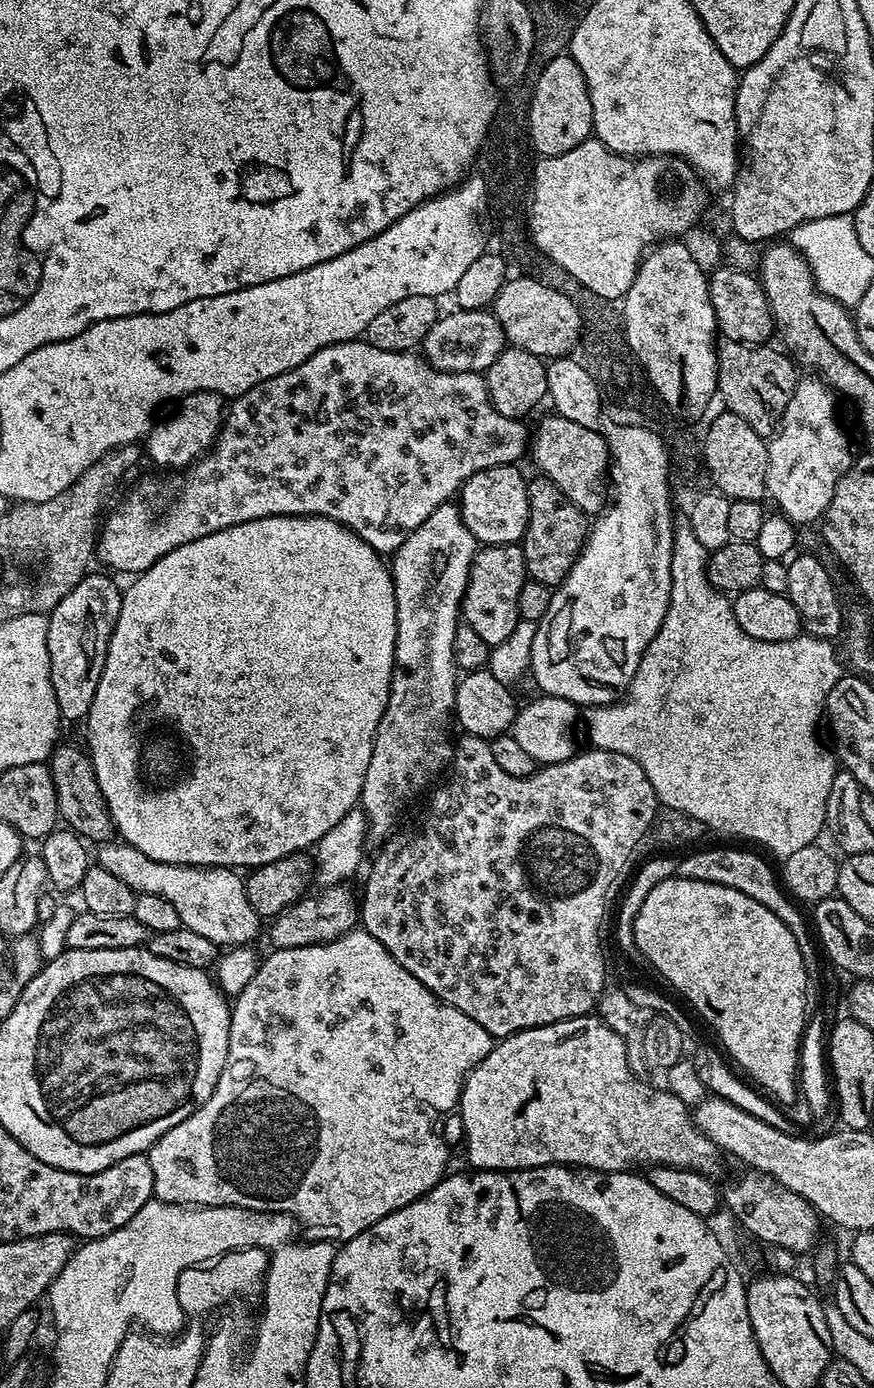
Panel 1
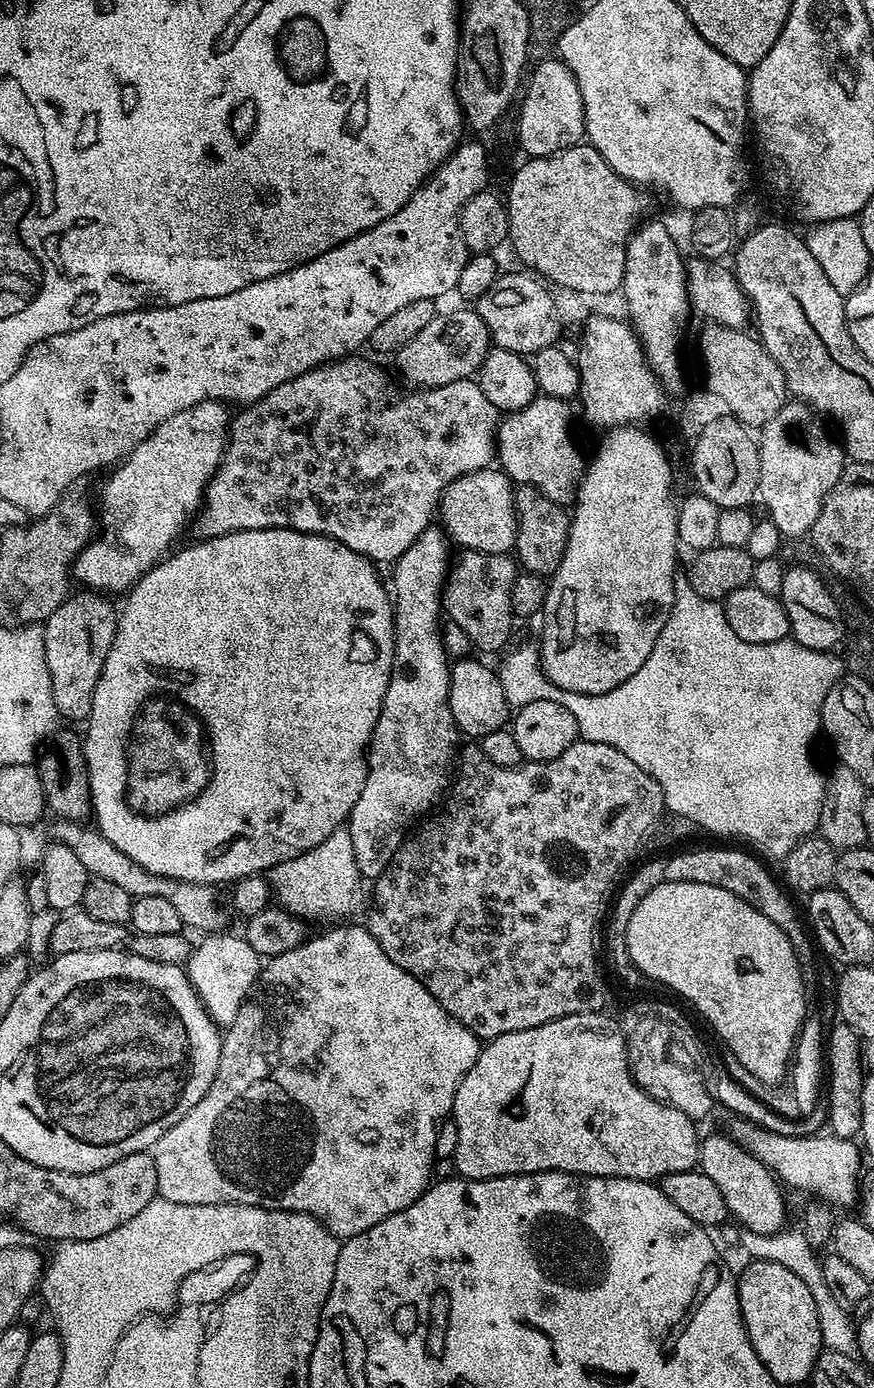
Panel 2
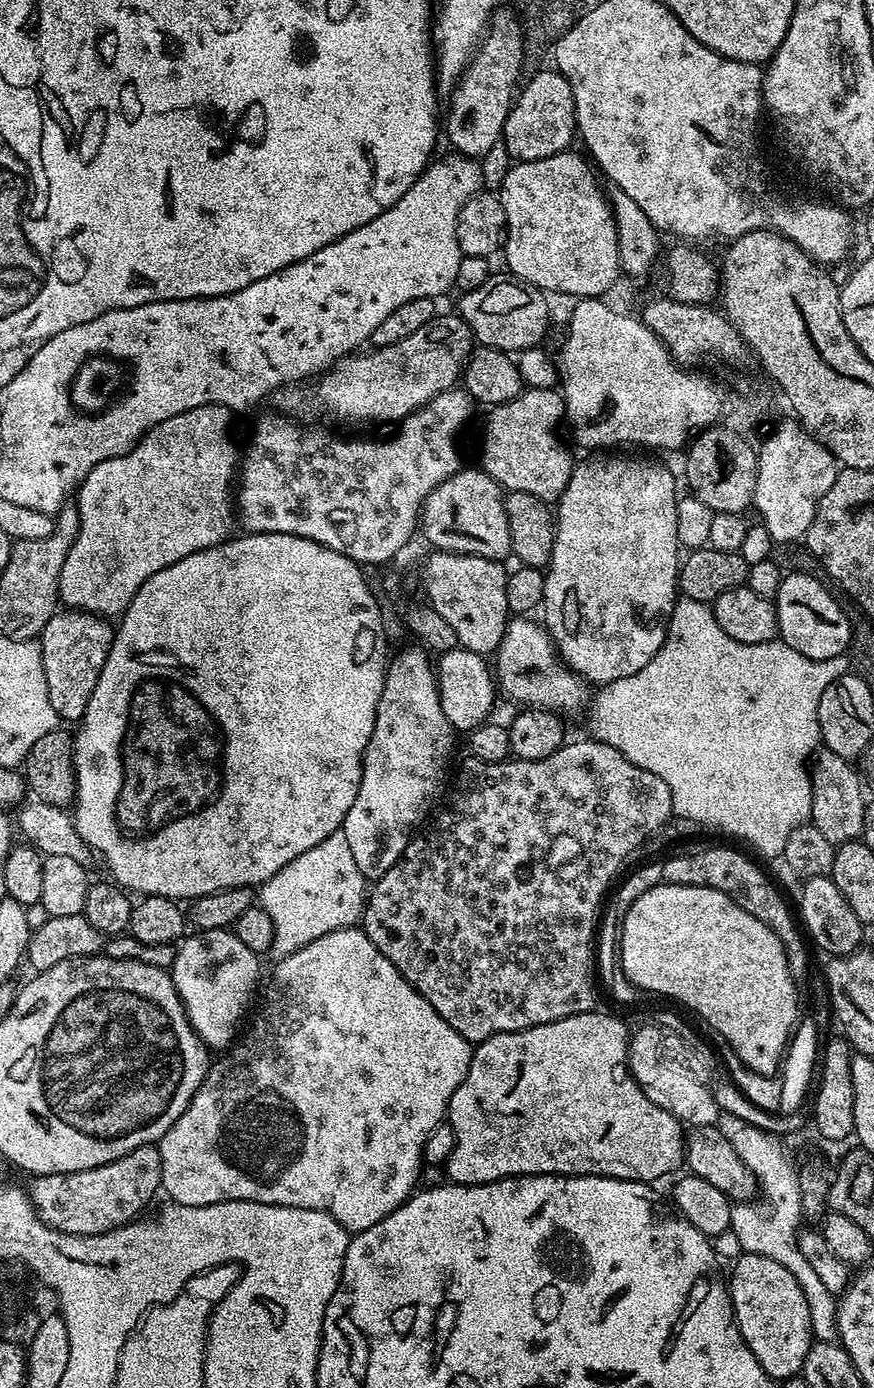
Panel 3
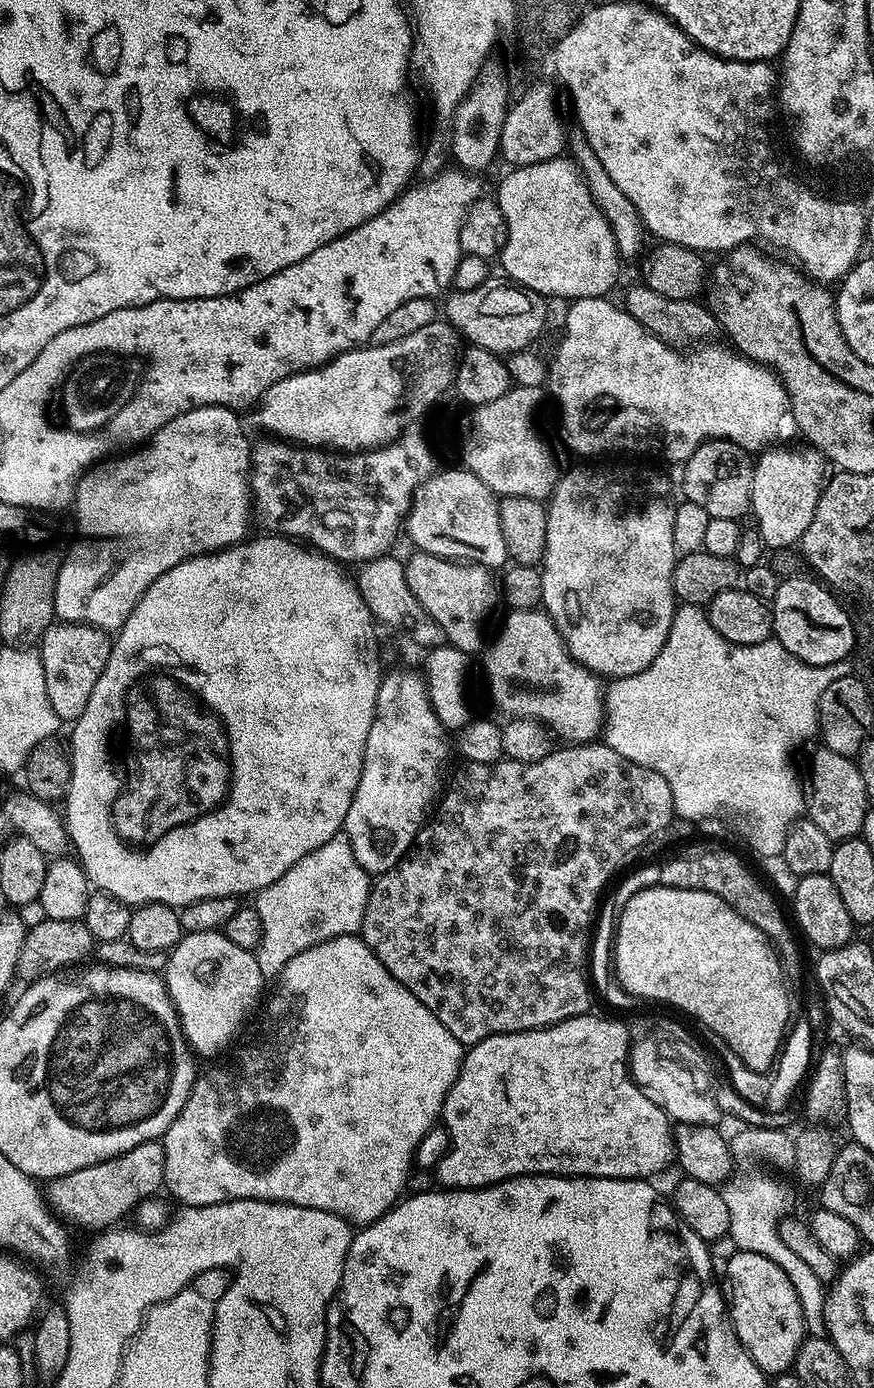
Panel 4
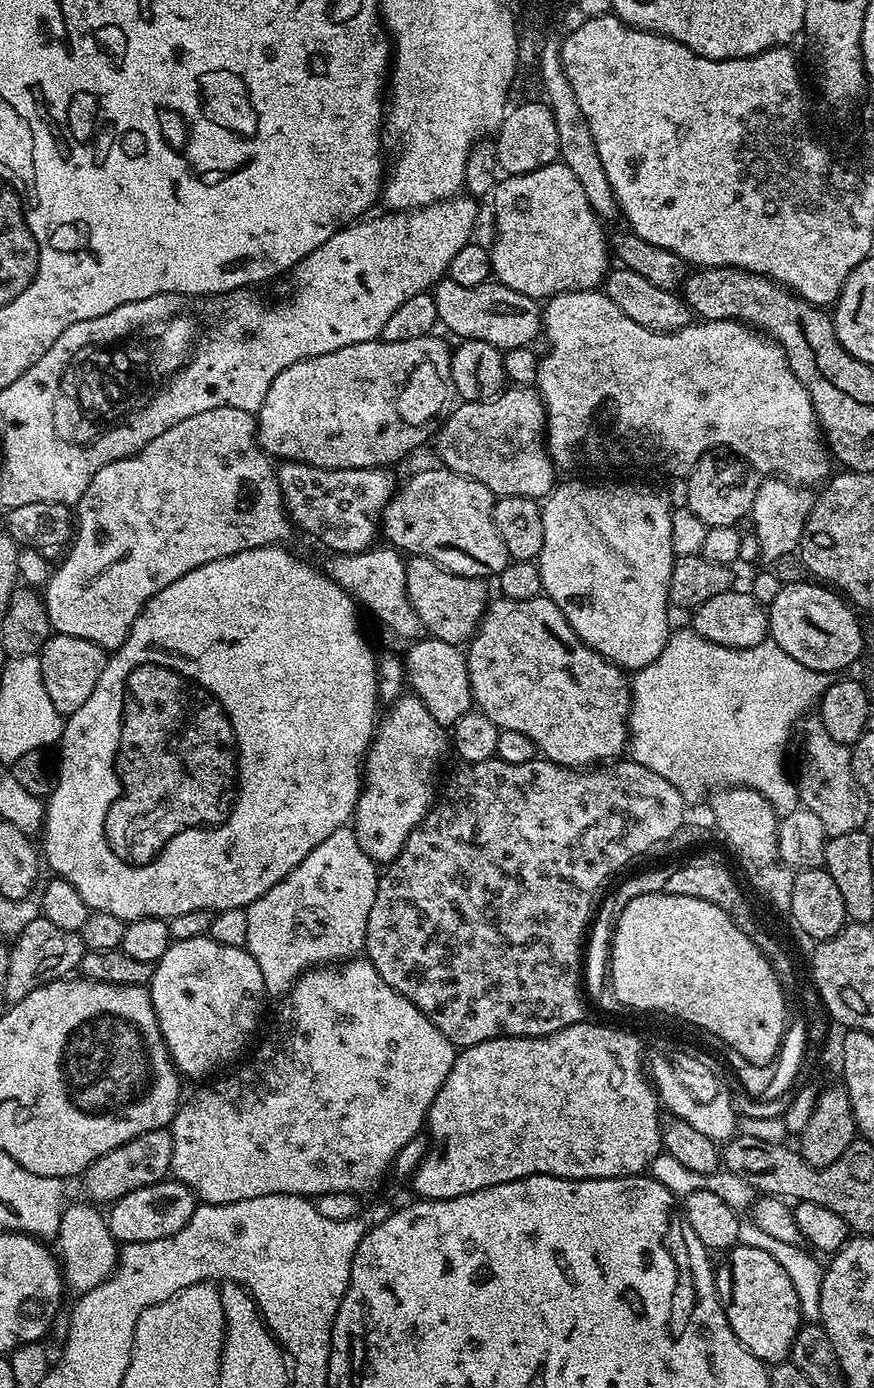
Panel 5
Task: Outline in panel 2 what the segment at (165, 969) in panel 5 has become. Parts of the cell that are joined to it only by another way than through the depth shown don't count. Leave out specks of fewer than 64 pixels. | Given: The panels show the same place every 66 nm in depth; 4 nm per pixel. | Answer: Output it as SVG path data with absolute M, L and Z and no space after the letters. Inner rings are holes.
M205 935L201 939L204 941L193 947L192 956L186 965L192 989L198 994L205 1010L217 1026L227 1026L234 1022L234 1018L238 1018L238 1010L251 996L262 967L262 958L254 950L254 946L244 940L243 935L224 935Z

